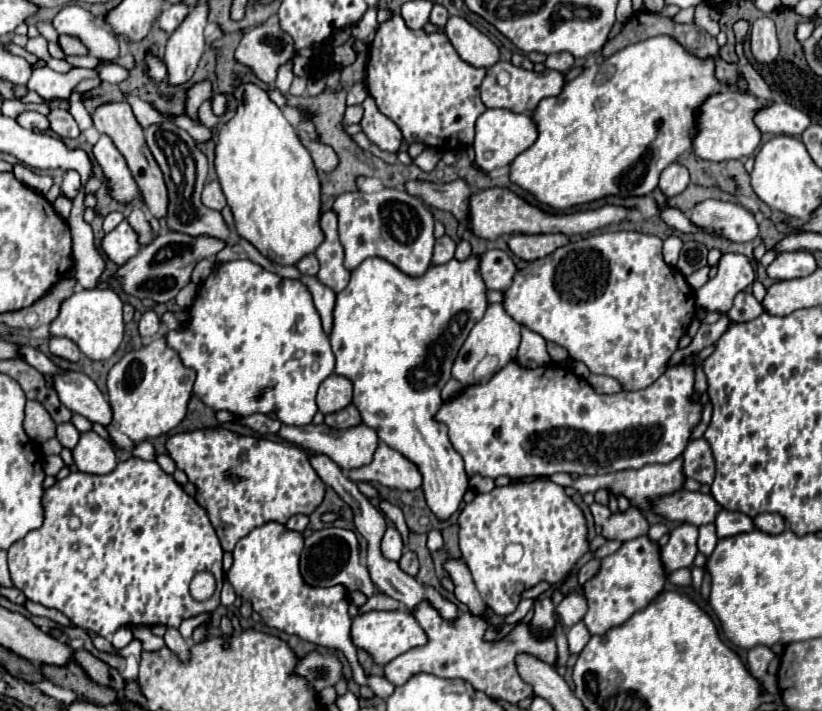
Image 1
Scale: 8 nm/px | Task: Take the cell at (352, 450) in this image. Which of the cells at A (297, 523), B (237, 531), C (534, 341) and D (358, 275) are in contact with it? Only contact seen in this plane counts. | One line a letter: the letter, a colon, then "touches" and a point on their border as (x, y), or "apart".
A: apart
B: touches (294, 444)
C: apart
D: touches (371, 428)

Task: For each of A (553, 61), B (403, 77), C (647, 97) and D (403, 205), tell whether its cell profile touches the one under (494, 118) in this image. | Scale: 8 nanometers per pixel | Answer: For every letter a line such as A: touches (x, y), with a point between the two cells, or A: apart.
A: apart
B: touches (474, 125)
C: touches (533, 143)
D: apart

